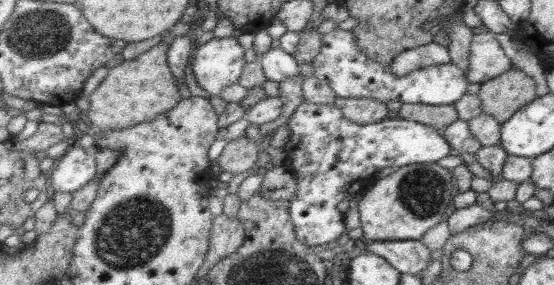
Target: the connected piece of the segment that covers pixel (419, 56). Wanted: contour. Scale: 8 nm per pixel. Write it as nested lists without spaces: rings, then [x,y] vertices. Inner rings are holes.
[[[433,42],[429,45],[422,45],[412,50],[404,51],[395,59],[393,72],[403,78],[417,70],[427,66],[453,63],[452,52],[441,43]]]

